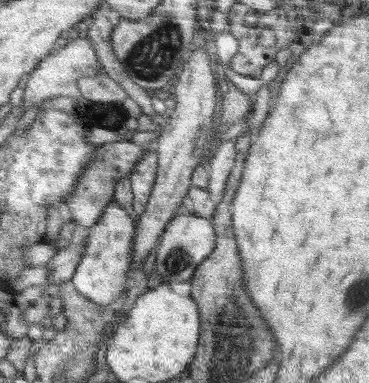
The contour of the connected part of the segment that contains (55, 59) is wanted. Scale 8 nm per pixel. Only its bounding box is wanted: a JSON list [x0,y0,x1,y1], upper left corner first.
[19,36,99,118]

